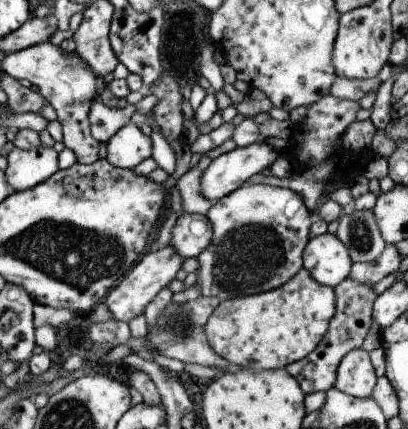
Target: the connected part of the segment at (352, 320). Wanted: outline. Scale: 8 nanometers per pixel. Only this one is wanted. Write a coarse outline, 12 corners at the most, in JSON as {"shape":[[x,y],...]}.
{"shape":[[347,277],[322,340],[285,368],[304,394],[334,386],[347,351],[361,346],[377,298]]}

